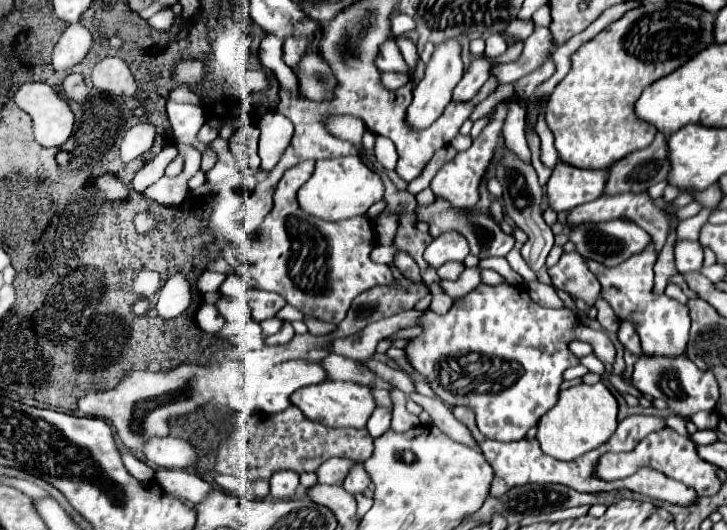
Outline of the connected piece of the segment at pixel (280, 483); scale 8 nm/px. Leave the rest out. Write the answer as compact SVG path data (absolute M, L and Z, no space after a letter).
M279 471L279 473L273 473L269 483L271 483L271 493L269 493L271 497L275 499L293 497L299 487L299 475L293 471Z

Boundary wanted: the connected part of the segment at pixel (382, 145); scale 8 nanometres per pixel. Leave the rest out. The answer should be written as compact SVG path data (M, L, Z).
M379 135L379 137L377 137L377 143L375 143L375 157L379 159L379 163L381 163L383 167L393 169L393 167L395 167L395 159L397 159L393 141Z

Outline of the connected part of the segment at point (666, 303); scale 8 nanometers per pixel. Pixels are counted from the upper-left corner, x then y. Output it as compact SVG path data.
M651 241L643 253L629 257L623 265L605 267L597 261L587 261L589 269L601 283L601 297L613 307L619 321L631 321L635 325L635 333L641 339L641 347L645 355L681 355L687 345L689 335L689 309L687 305L679 305L679 301L671 301L667 295L653 293L653 265L657 261L657 251Z

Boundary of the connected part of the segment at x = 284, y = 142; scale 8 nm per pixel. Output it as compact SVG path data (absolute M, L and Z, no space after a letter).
M269 111L257 127L261 129L261 139L259 139L259 157L261 157L261 167L265 171L271 171L275 167L275 161L283 155L283 149L291 143L293 137L293 125L287 121L277 111Z

